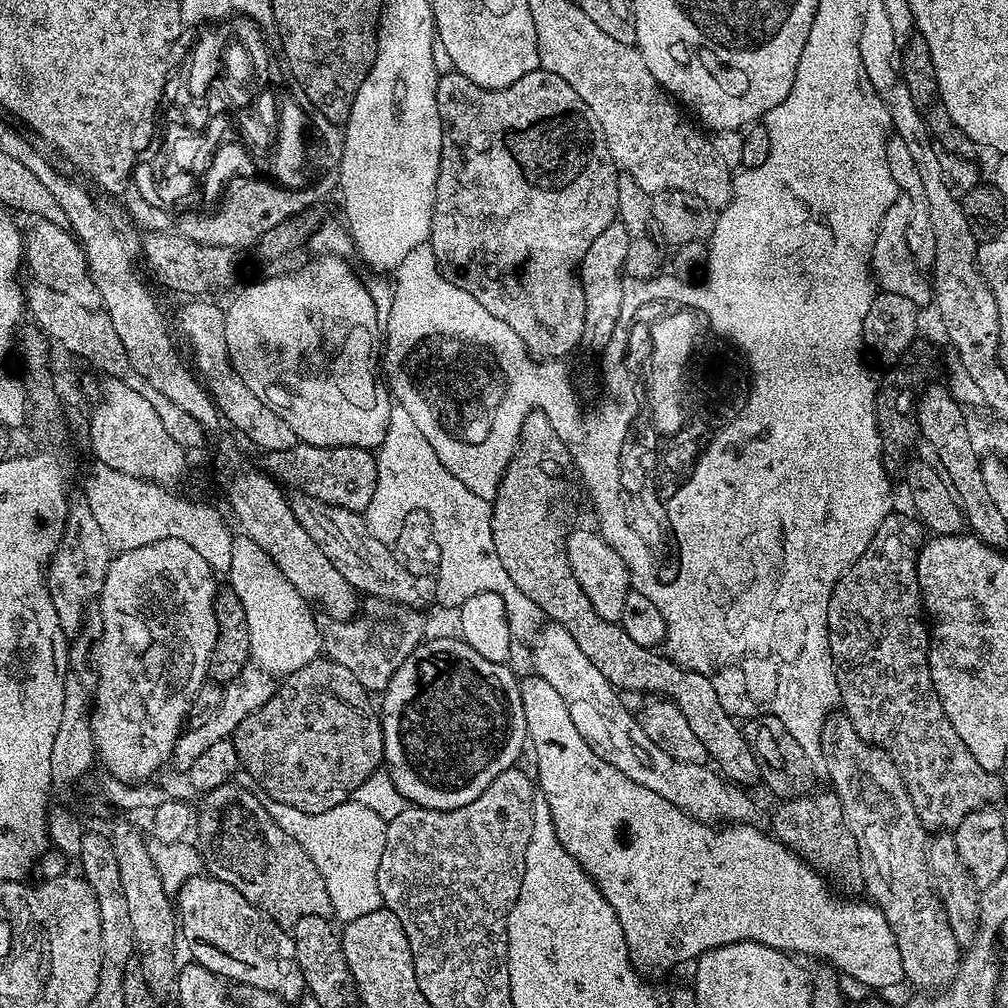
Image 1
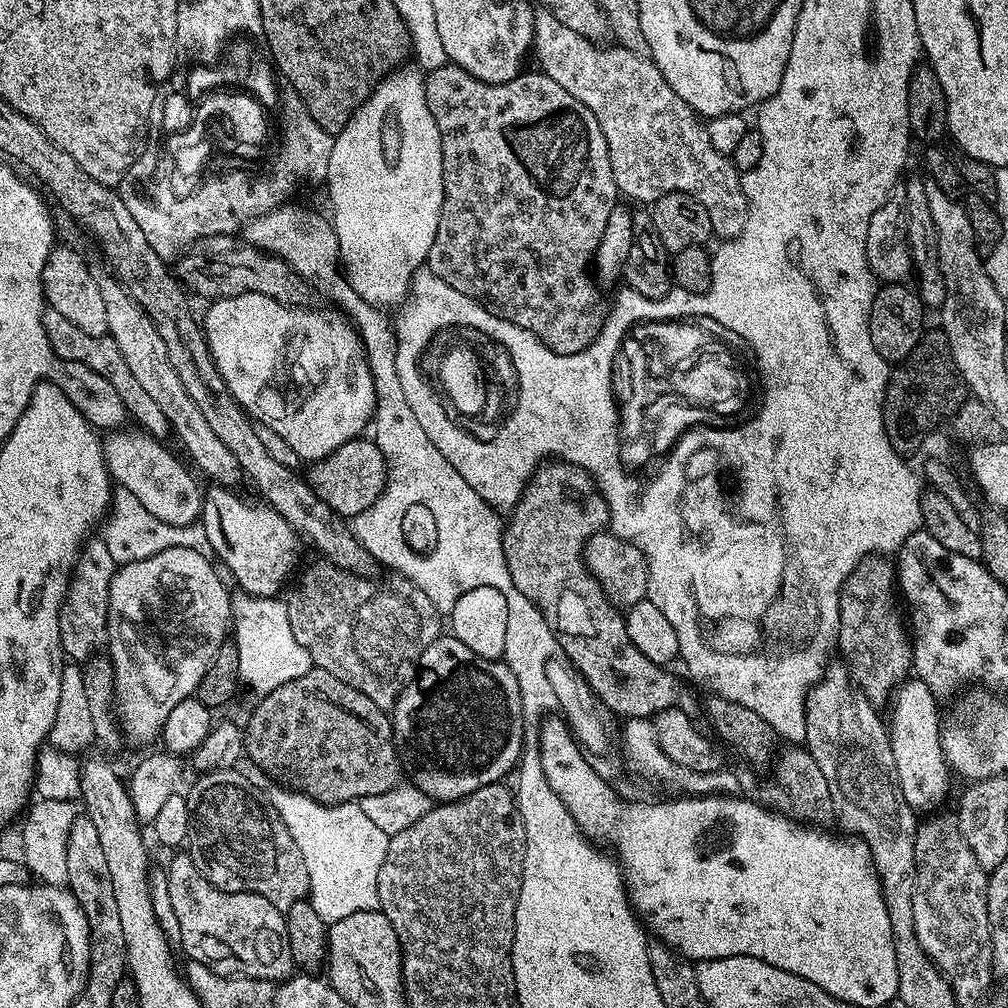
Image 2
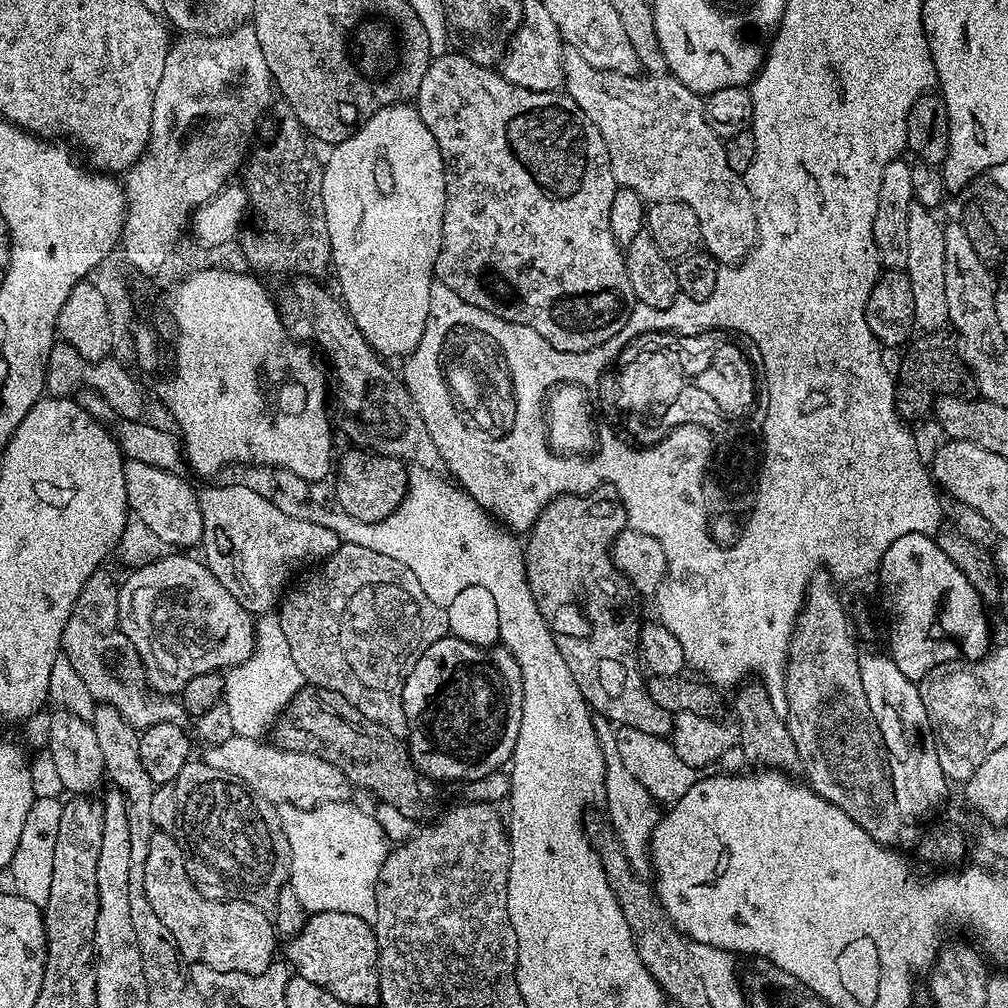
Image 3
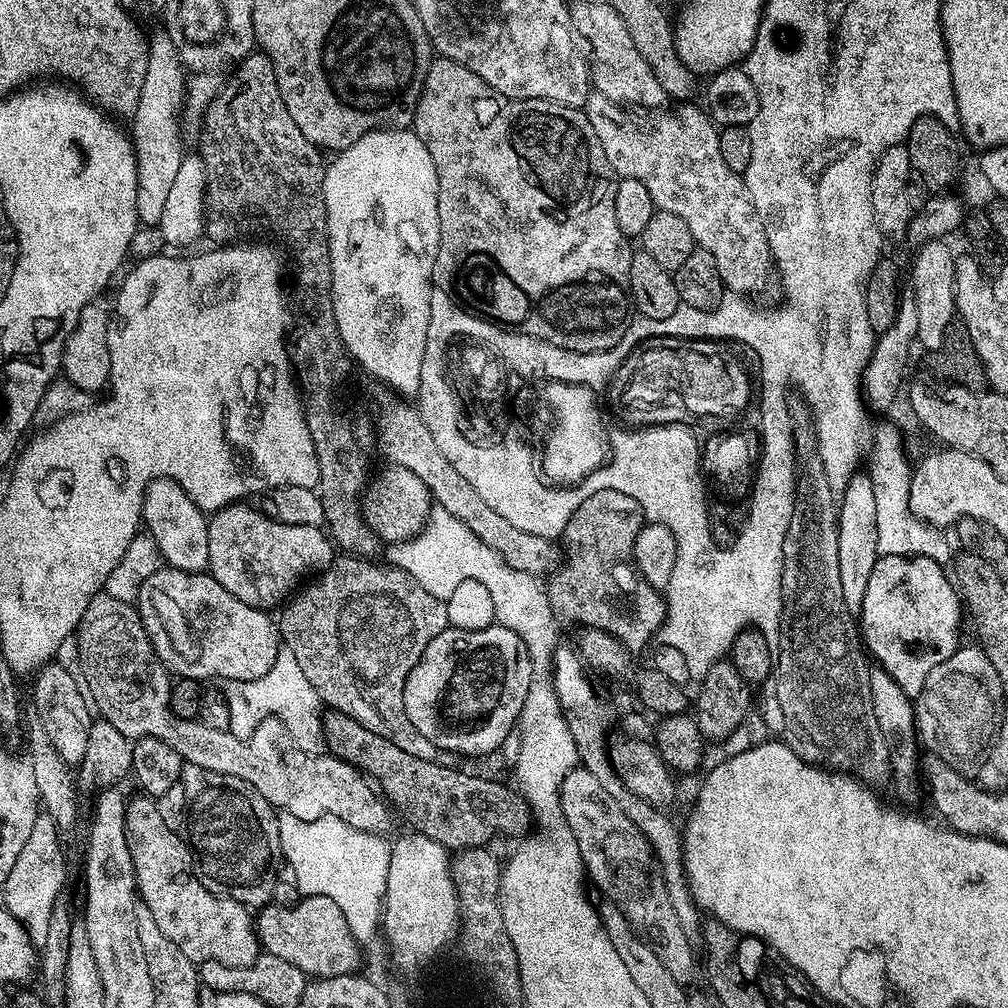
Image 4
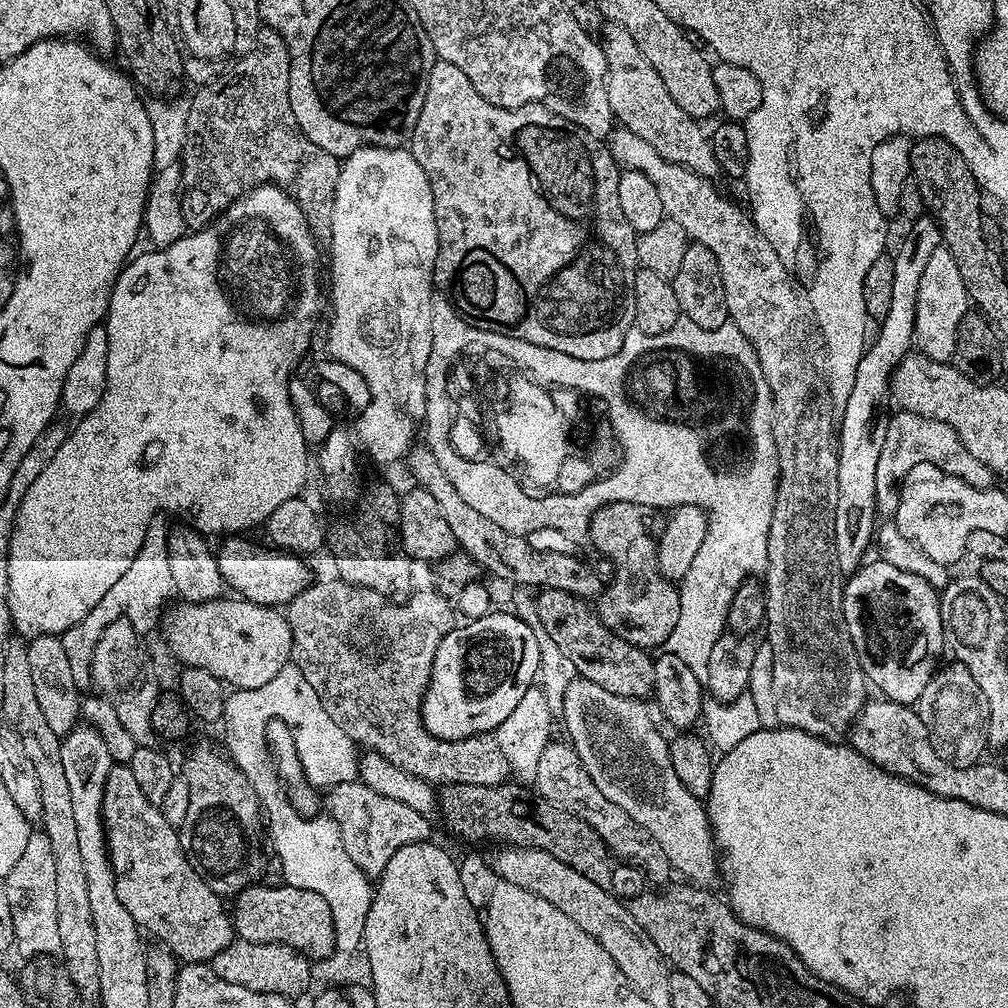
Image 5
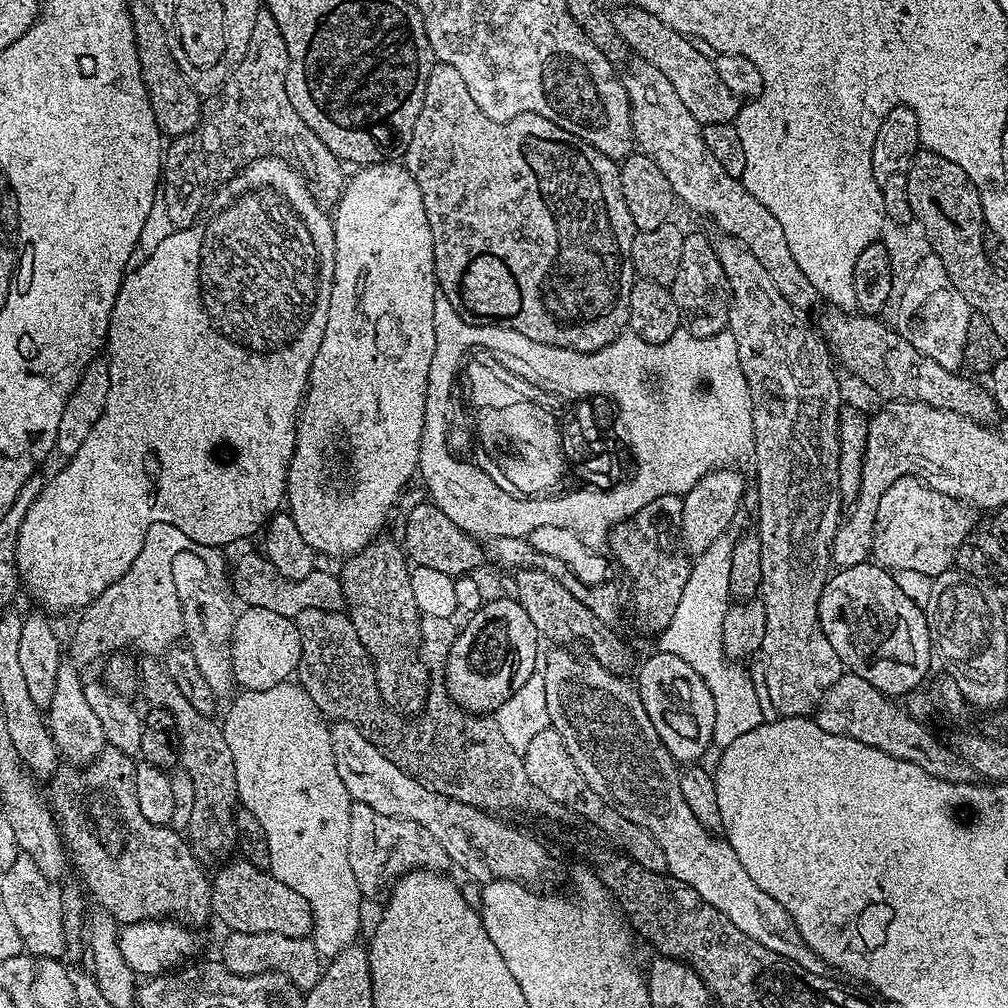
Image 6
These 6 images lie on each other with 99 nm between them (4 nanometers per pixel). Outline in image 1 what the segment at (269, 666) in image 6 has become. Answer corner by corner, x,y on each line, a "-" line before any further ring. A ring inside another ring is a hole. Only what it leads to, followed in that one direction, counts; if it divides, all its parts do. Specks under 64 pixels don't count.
163,538
162,541
150,542
149,545
139,546
137,549
117,552
113,555
110,566
106,570
106,582
102,586
102,590
98,597
98,603
101,608
102,630
104,631
104,635
101,637
98,647
94,652
94,663
97,670
97,686
94,691
94,703
91,705
92,733
94,734
94,746
96,747
96,755
99,763
101,765
104,763
105,766
103,767
106,769
106,772
116,779
123,780
125,785
137,785
141,782
147,781
149,778
152,778
152,775
154,775
164,763
166,765
169,763
172,751
176,745
176,740
179,739
180,733
185,727
188,719
188,708
191,706
193,698
196,697
196,691
209,679
208,663
210,662
210,654
214,650
214,642
216,641
216,635
218,634
218,622
214,618
214,598
218,591
218,583
216,584
215,579
217,579
217,577
214,575
214,571
211,566
207,564
206,559
202,558
201,554
198,554
198,552
195,551
189,543
179,541
178,538

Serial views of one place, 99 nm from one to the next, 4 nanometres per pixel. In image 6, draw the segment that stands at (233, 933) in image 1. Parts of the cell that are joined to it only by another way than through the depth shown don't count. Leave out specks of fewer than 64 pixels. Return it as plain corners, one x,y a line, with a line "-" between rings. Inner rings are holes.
108,746
105,747
104,753
97,756
95,760
91,761
87,766
79,772
79,767
68,766
72,768
61,767
55,773
54,781
56,780
56,804
54,803
54,812
58,817
60,831
64,838
67,851
70,853
71,861
74,863
74,868
80,871
79,879
82,881
83,887
89,893
96,895
96,902
99,907
105,908
113,918
121,925
130,925
138,923
141,920
163,920
165,918
175,918
177,921
183,922
188,926
199,926
210,920
210,913
212,912
212,886
210,883
209,873
204,873
205,865
197,860
195,854
192,853
192,845
188,843
187,839
181,833
175,832
170,826
162,824
155,824
148,822
145,815
142,814
141,807
138,806
138,794
134,790
134,778
136,777
137,761
131,756
122,754
122,750

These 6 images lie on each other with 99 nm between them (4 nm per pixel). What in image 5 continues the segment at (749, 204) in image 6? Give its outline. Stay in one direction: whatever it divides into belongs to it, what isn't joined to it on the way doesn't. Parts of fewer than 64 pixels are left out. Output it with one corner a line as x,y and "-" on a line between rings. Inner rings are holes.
605,23
602,28
602,47
606,58
606,70
608,71
608,93
610,94
610,108
612,115
618,121
619,127
629,128
638,138
650,142
654,150
662,158
666,158
675,164
681,164
697,172
699,176
716,178
721,175
718,162
714,158
711,139
702,129
701,121
693,116
688,116
670,98
670,93
666,91
666,86
662,78
646,62
642,50
634,43
634,38
630,38
630,33
622,30
622,26

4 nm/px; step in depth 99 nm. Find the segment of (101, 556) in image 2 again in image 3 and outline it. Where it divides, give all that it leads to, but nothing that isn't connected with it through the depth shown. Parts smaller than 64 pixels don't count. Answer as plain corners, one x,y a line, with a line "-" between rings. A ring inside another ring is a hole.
101,570
82,586
78,594
78,602
74,602
74,610
66,622
66,630
62,630
62,642
60,647
62,655
70,658
70,666
78,673
78,678
86,682
86,690
91,694
97,705
112,707
126,720
126,722
137,730
143,730
155,724
179,724
183,725
186,713
179,699
153,694
148,686
148,680
144,676
144,664
140,661
138,650
124,636
120,630
120,590
117,581
112,581
112,576
107,570

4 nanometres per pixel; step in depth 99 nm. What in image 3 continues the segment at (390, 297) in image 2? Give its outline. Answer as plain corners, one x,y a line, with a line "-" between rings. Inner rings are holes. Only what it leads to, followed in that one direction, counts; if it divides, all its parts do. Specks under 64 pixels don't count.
397,102
378,110
354,135
327,153
323,201
326,226
330,230
331,267
334,272
336,268
344,307
362,330
368,345
381,357
411,356
426,330
426,318
430,314
430,286
434,283
446,206
442,154
415,106

